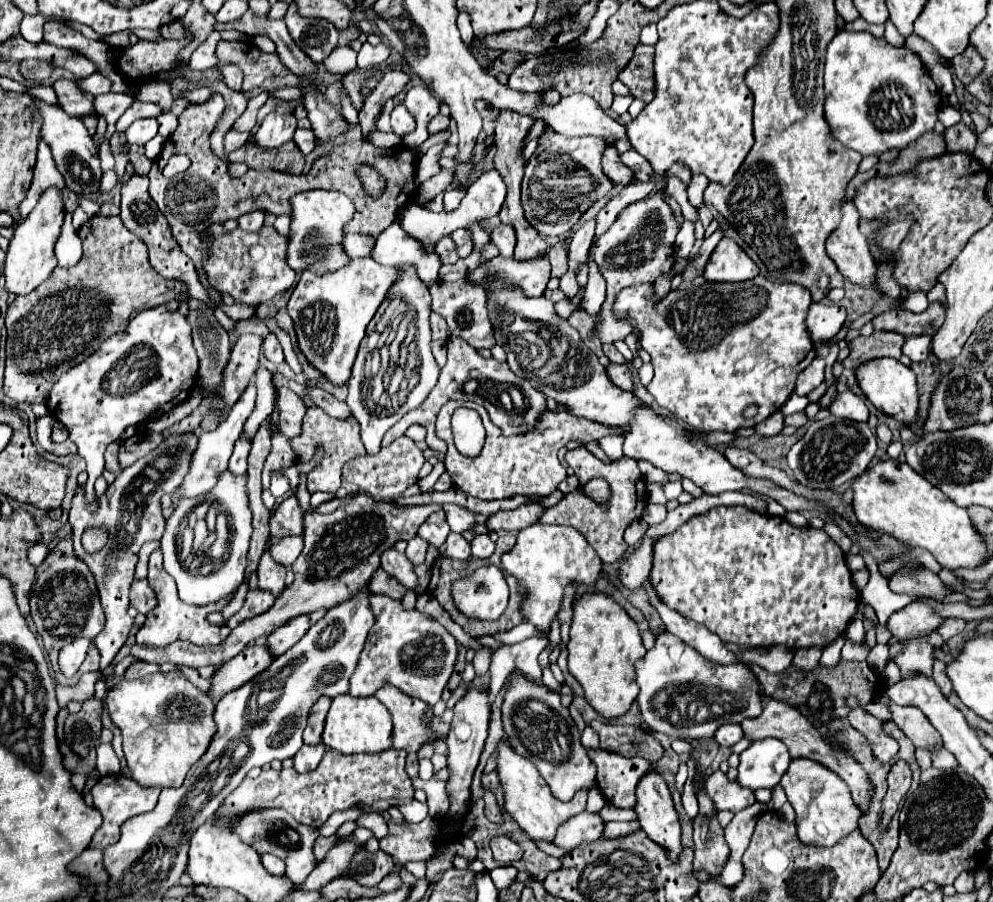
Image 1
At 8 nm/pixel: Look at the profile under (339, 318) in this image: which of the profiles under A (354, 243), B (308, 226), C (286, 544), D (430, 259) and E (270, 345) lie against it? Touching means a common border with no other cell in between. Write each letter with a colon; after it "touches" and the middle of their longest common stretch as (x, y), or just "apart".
A: touches (359, 256)
B: touches (327, 270)
C: apart
D: touches (381, 262)
E: apart

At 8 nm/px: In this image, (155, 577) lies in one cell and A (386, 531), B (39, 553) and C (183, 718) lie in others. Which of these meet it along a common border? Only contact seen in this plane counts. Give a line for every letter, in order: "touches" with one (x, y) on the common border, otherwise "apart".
A: touches (176, 641)
B: apart
C: apart

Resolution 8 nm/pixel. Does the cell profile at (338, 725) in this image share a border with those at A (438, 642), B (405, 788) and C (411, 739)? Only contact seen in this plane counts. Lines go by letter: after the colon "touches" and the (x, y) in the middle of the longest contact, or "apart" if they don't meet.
A: touches (359, 695)
B: touches (358, 753)
C: touches (390, 717)

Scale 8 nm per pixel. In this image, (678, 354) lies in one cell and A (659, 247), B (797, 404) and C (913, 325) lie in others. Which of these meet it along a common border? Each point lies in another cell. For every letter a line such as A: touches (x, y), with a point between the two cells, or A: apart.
A: touches (616, 297)
B: touches (785, 401)
C: apart

